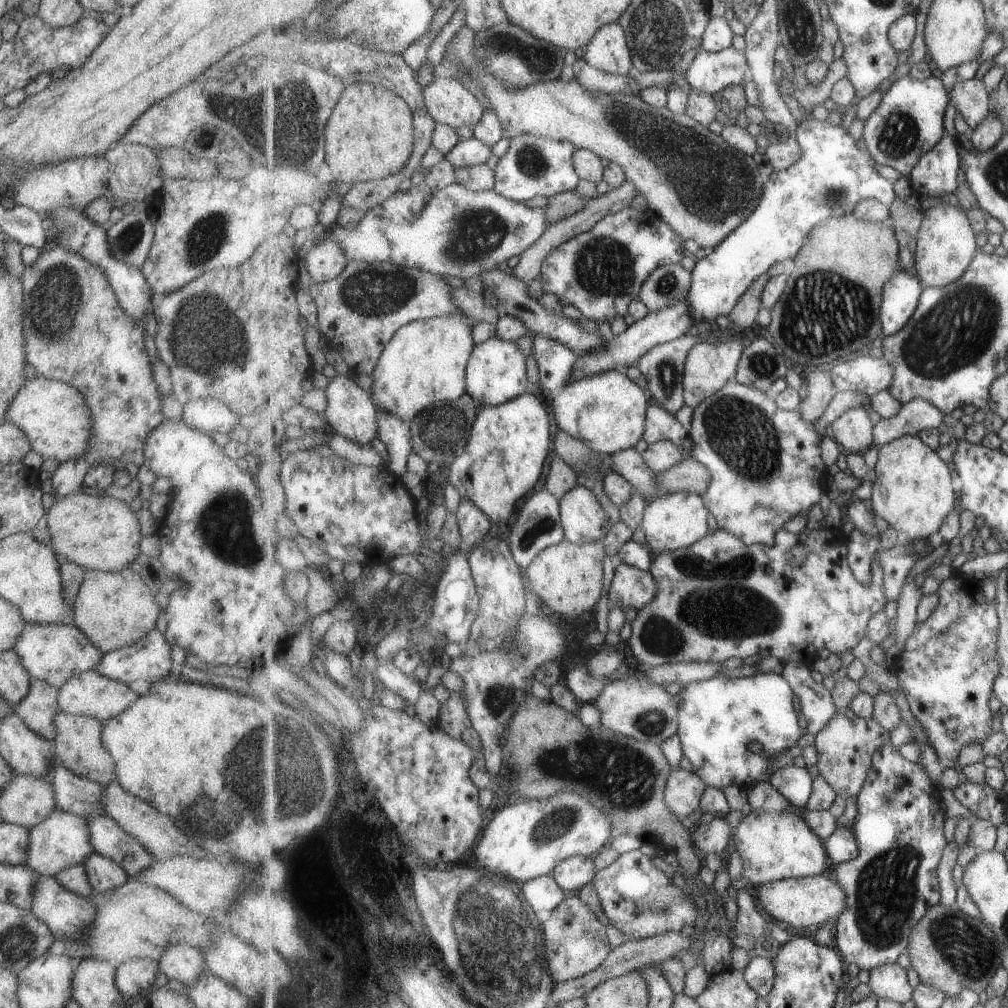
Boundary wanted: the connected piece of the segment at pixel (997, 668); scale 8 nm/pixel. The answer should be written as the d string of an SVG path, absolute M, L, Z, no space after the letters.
M966 577L965 582L953 582L953 586L945 586L945 584L947 584L947 582L943 582L941 592L939 592L939 594L941 594L941 602L945 600L945 606L941 604L941 608L937 608L936 612L933 613L926 621L916 625L913 634L911 634L911 636L906 640L905 648L899 655L899 660L901 660L901 662L897 660L897 664L895 664L895 668L897 668L895 675L897 676L897 680L899 680L899 689L904 693L912 714L924 727L929 744L931 744L932 748L936 750L943 768L953 768L957 765L957 758L959 758L959 754L961 754L963 746L973 743L979 743L983 746L984 742L988 740L989 735L993 732L994 713L991 712L991 708L989 708L989 700L991 700L991 696L993 696L997 677L1004 673L1004 669L999 651L1000 618L997 612L996 602L988 600L985 596L982 582L979 580L973 580Z

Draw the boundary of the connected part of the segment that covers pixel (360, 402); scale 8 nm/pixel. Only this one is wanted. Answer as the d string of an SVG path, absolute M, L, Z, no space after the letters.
M349 375L338 376L329 381L326 388L328 407L325 412L329 426L335 433L356 442L359 445L371 446L380 436L379 408L374 402L373 393L365 392Z

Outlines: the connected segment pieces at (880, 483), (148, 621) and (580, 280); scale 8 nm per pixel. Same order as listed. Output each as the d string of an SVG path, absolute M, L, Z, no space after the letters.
M907 435L883 445L874 468L876 479L870 499L873 513L883 518L906 542L933 538L954 509L955 502L959 501L951 481L953 468L952 463L943 462L937 451L927 446L919 435Z
M124 567L116 573L84 569L83 580L72 602L73 625L81 630L102 653L117 650L140 641L149 631L155 629L155 620L160 608L153 599L152 592L130 568Z
M624 208L618 213L608 214L590 231L578 234L575 238L555 247L542 266L541 284L543 292L555 294L564 309L586 317L595 322L610 322L615 316L625 316L634 300L640 298L642 286L661 265L679 263L683 253L685 239L658 214L653 211Z

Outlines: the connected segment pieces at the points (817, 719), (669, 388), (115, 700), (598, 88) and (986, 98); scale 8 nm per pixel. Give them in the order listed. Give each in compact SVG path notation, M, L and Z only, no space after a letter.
M789 661L784 665L782 676L792 683L792 688L800 698L802 713L807 722L807 730L814 736L818 735L829 721L839 712L833 693L811 677L808 665Z
M685 336L653 347L644 357L641 357L637 366L647 381L647 391L652 401L661 405L670 415L677 414L686 405L684 399L684 374L690 350L699 342L702 336Z
M92 670L83 673L73 673L63 683L63 686L60 686L57 690L56 701L61 711L72 715L90 716L102 723L116 717L121 711L124 711L134 703L138 697L129 688L129 685L107 678L97 671Z
M584 57L573 63L575 78L587 89L599 93L625 93L639 95L640 82L629 75L608 73L591 66Z
M971 79L955 84L950 90L950 98L971 130L979 126L991 111L991 92L982 80Z

